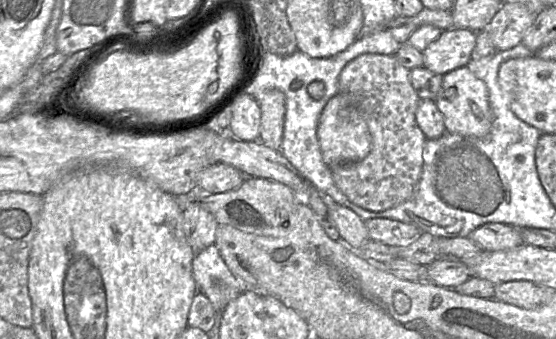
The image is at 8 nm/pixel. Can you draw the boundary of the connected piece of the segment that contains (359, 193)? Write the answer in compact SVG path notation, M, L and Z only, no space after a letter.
M364 53L344 66L338 88L366 120L372 136L372 149L360 161L332 167L335 185L351 202L374 212L410 199L421 177L427 138L415 119L420 98L411 85L409 69L394 55Z

